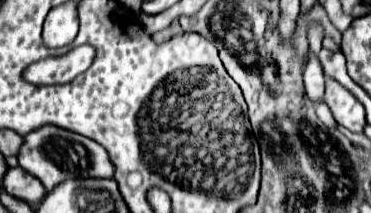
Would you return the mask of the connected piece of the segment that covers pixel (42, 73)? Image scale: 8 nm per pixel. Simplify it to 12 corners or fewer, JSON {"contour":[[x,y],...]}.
{"contour":[[94,47],[29,65],[35,85],[66,84],[92,65]]}

